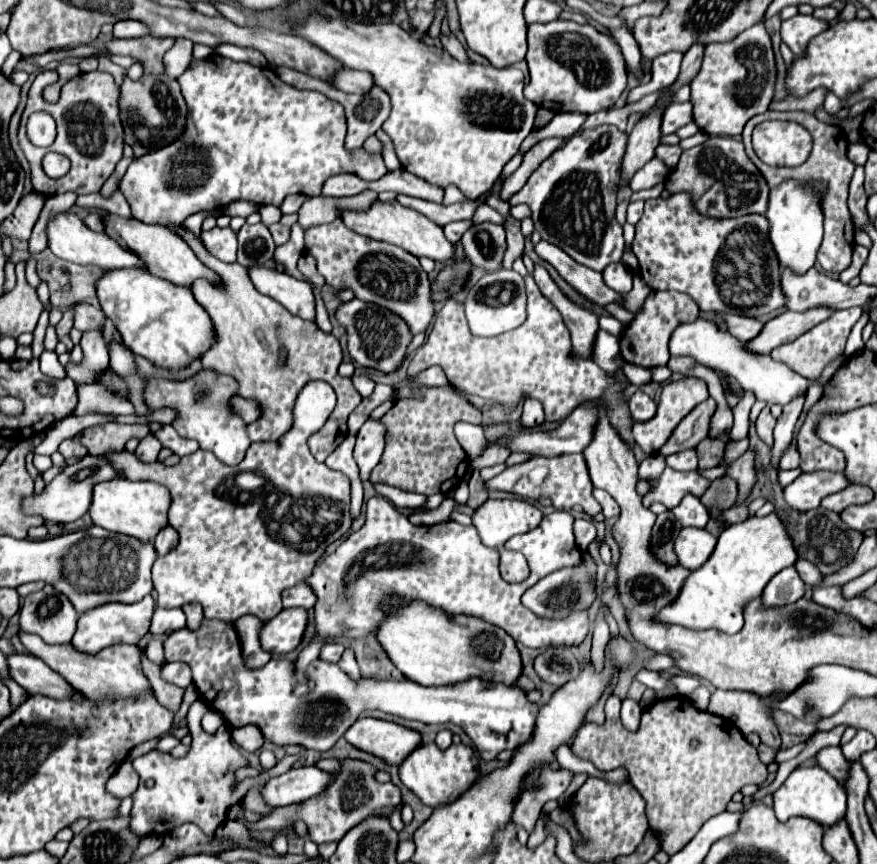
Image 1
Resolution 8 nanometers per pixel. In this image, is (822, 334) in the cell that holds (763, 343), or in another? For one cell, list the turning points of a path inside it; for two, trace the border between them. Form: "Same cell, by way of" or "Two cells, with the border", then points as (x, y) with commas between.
Two cells, with the border (770, 355), (774, 348), (796, 340), (802, 334), (809, 332), (814, 326), (830, 318), (833, 311)

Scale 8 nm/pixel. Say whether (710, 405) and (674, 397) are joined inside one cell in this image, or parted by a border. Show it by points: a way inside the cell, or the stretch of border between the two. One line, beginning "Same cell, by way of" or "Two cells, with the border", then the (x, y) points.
Two cells, with the border (659, 453), (658, 450), (668, 440), (673, 429), (698, 404), (707, 400), (710, 396)

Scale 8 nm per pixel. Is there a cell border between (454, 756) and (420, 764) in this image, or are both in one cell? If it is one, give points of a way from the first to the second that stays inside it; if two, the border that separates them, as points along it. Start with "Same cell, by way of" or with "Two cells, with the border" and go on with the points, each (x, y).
Same cell, by way of (441, 772)

